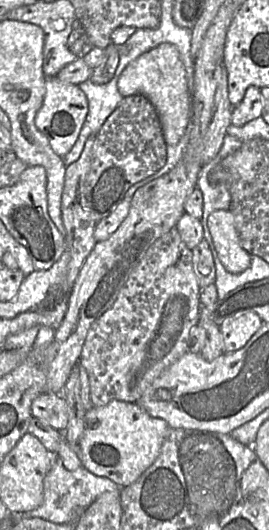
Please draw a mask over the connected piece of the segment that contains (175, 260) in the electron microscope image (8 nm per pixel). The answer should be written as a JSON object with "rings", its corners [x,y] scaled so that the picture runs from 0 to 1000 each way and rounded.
{"rings":[[[643,430],[613,440],[550,468],[520,496],[491,511],[472,530],[454,540],[416,579],[338,613],[305,655],[294,685],[305,692],[312,692],[327,709],[335,755],[342,766],[375,768],[409,760],[413,757],[506,760],[543,734],[565,725],[565,721],[617,694],[625,694],[695,664],[695,643],[706,623],[736,613],[747,587],[747,574],[740,568],[747,543],[736,538],[736,530],[717,509],[714,483],[714,472],[703,470],[677,455],[654,430]]]}

